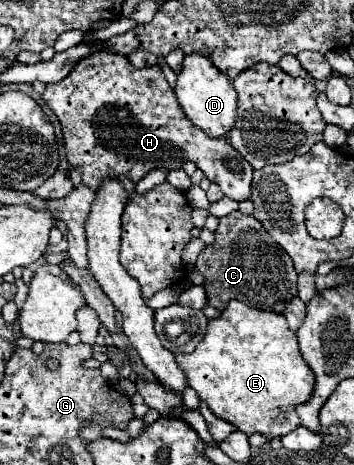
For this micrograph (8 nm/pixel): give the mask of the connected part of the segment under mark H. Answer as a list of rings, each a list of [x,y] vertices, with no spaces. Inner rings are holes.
[[[98,49],[82,57],[60,83],[46,85],[42,99],[62,125],[68,167],[78,169],[82,185],[92,191],[104,179],[126,175],[138,183],[152,169],[172,171],[192,161],[210,181],[222,185],[220,189],[230,199],[250,197],[250,163],[226,137],[212,139],[190,123],[158,65],[136,69],[126,55]],[[150,79],[154,85],[148,85]]]

